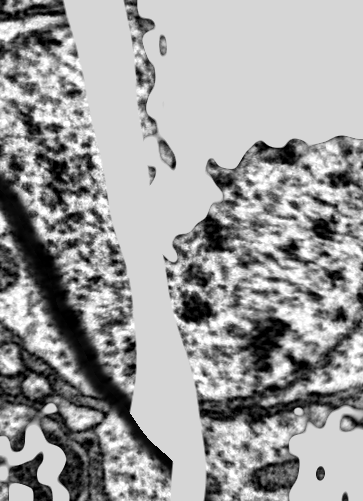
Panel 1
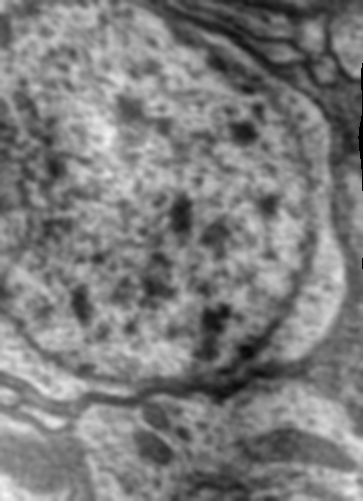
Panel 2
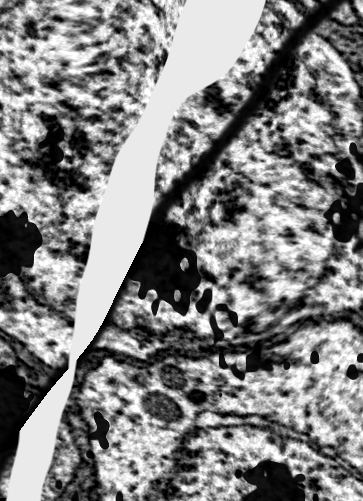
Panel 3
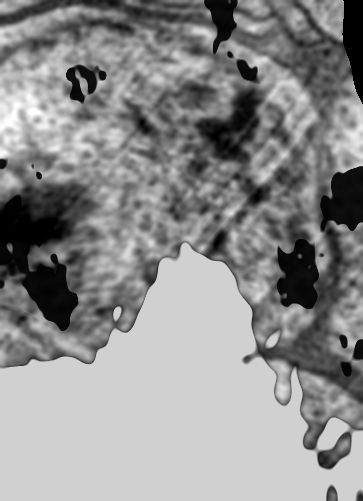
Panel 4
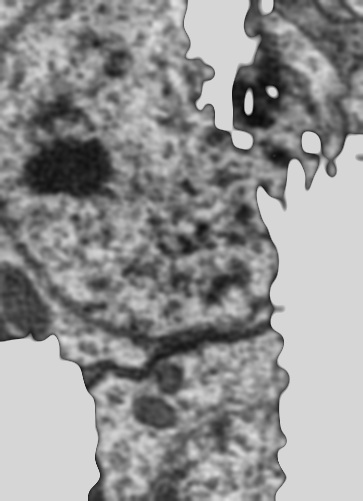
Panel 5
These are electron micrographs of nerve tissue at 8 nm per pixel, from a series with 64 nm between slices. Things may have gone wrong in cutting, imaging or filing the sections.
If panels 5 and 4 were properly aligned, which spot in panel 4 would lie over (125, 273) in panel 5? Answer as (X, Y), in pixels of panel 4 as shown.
(101, 312)

